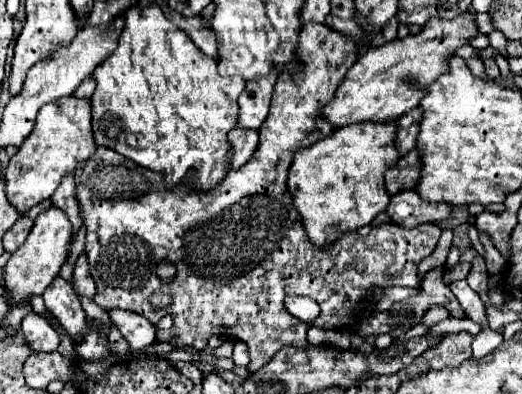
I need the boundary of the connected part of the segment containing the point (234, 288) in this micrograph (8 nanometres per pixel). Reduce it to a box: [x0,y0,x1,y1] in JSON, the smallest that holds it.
[74,23,440,371]

